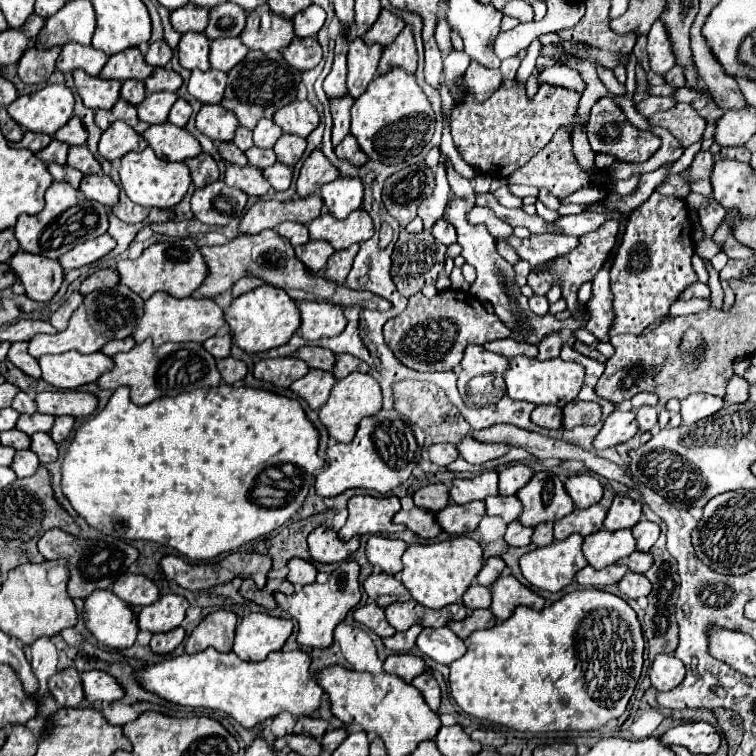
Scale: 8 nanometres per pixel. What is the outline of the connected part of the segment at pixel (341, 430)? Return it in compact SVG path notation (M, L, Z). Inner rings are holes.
M351 373L333 385L327 403L319 409L319 421L325 425L329 437L333 437L339 443L349 443L357 431L357 423L363 417L379 413L381 403L383 399L381 399L381 389L377 381L369 373Z

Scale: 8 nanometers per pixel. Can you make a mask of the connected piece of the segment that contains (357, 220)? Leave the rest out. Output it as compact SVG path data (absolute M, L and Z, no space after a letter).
M357 209L347 219L337 221L329 213L309 223L309 235L315 241L327 241L335 251L347 249L353 243L363 243L373 237L373 221L367 211Z

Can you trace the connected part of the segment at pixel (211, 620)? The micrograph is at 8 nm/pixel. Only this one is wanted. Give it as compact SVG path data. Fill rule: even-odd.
M213 611L209 613L187 637L185 651L197 653L207 647L215 647L217 651L231 651L233 637L237 627L237 615L231 611Z

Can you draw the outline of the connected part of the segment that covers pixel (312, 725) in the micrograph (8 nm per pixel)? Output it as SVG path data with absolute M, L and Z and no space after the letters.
M299 717L297 719L297 725L293 729L293 733L297 735L311 735L315 737L317 741L321 741L321 737L325 735L329 723L323 721L323 719L313 719L313 717Z

